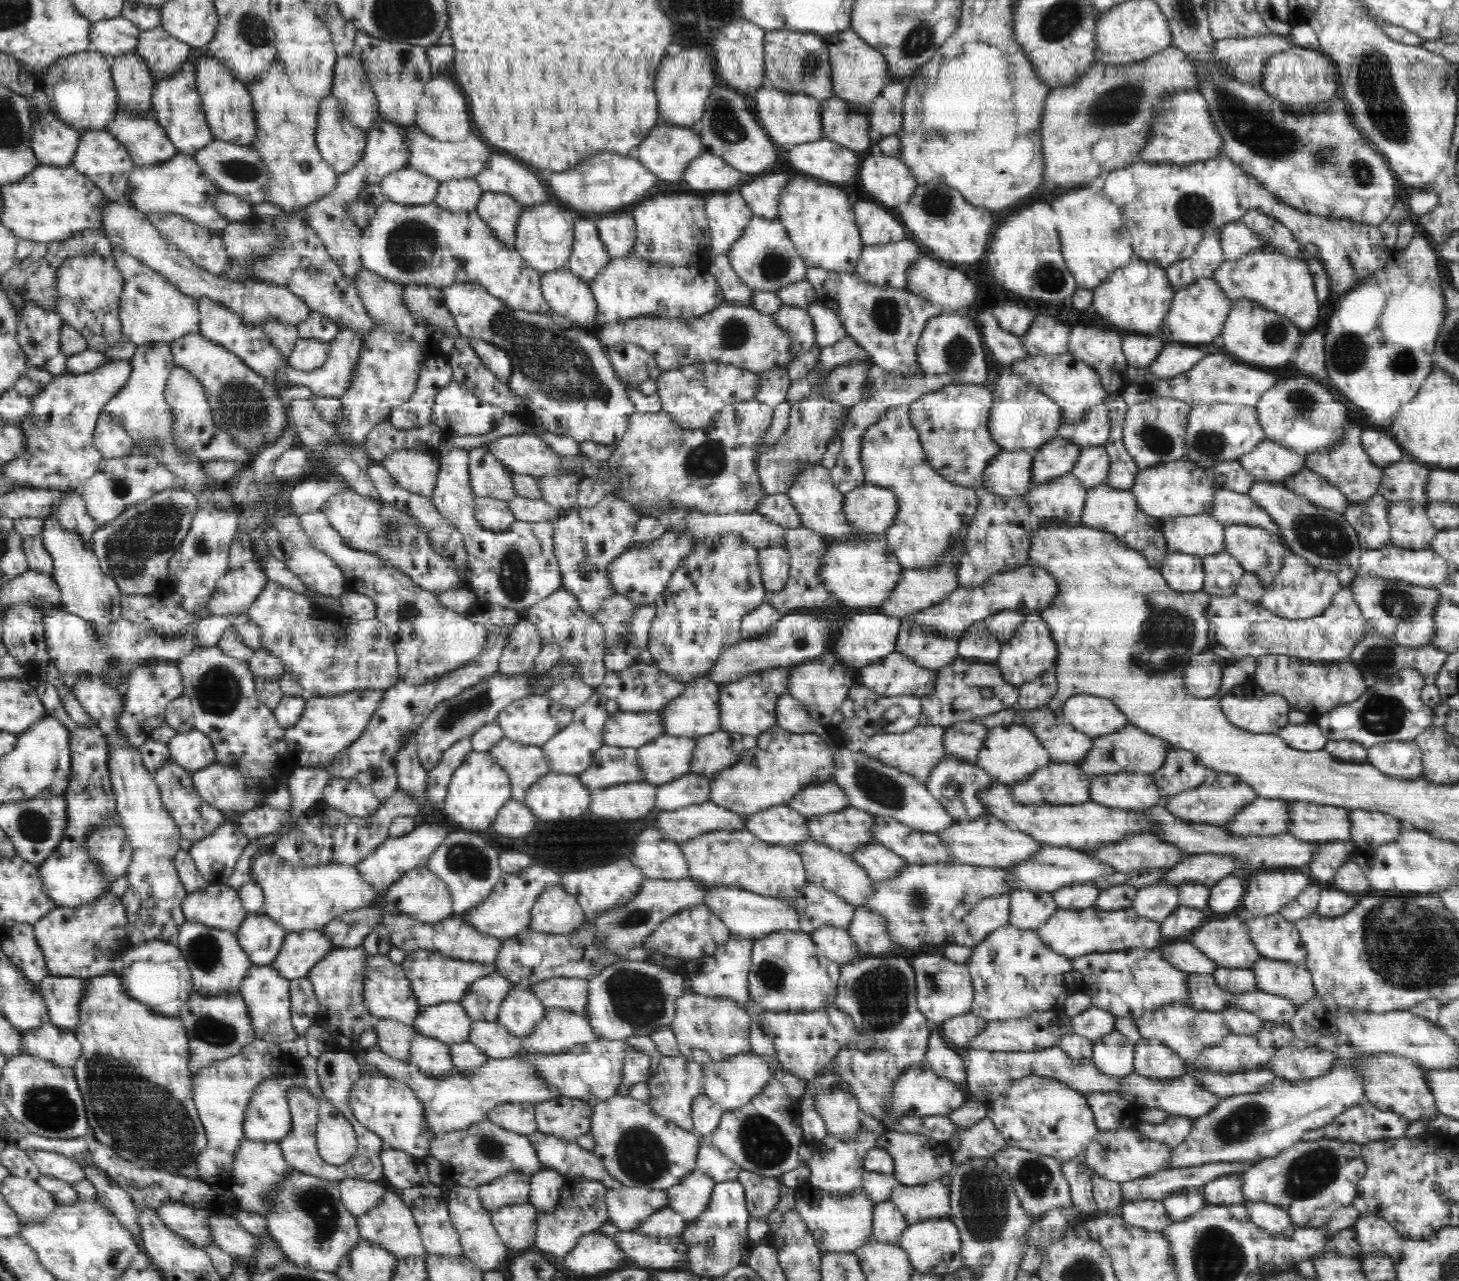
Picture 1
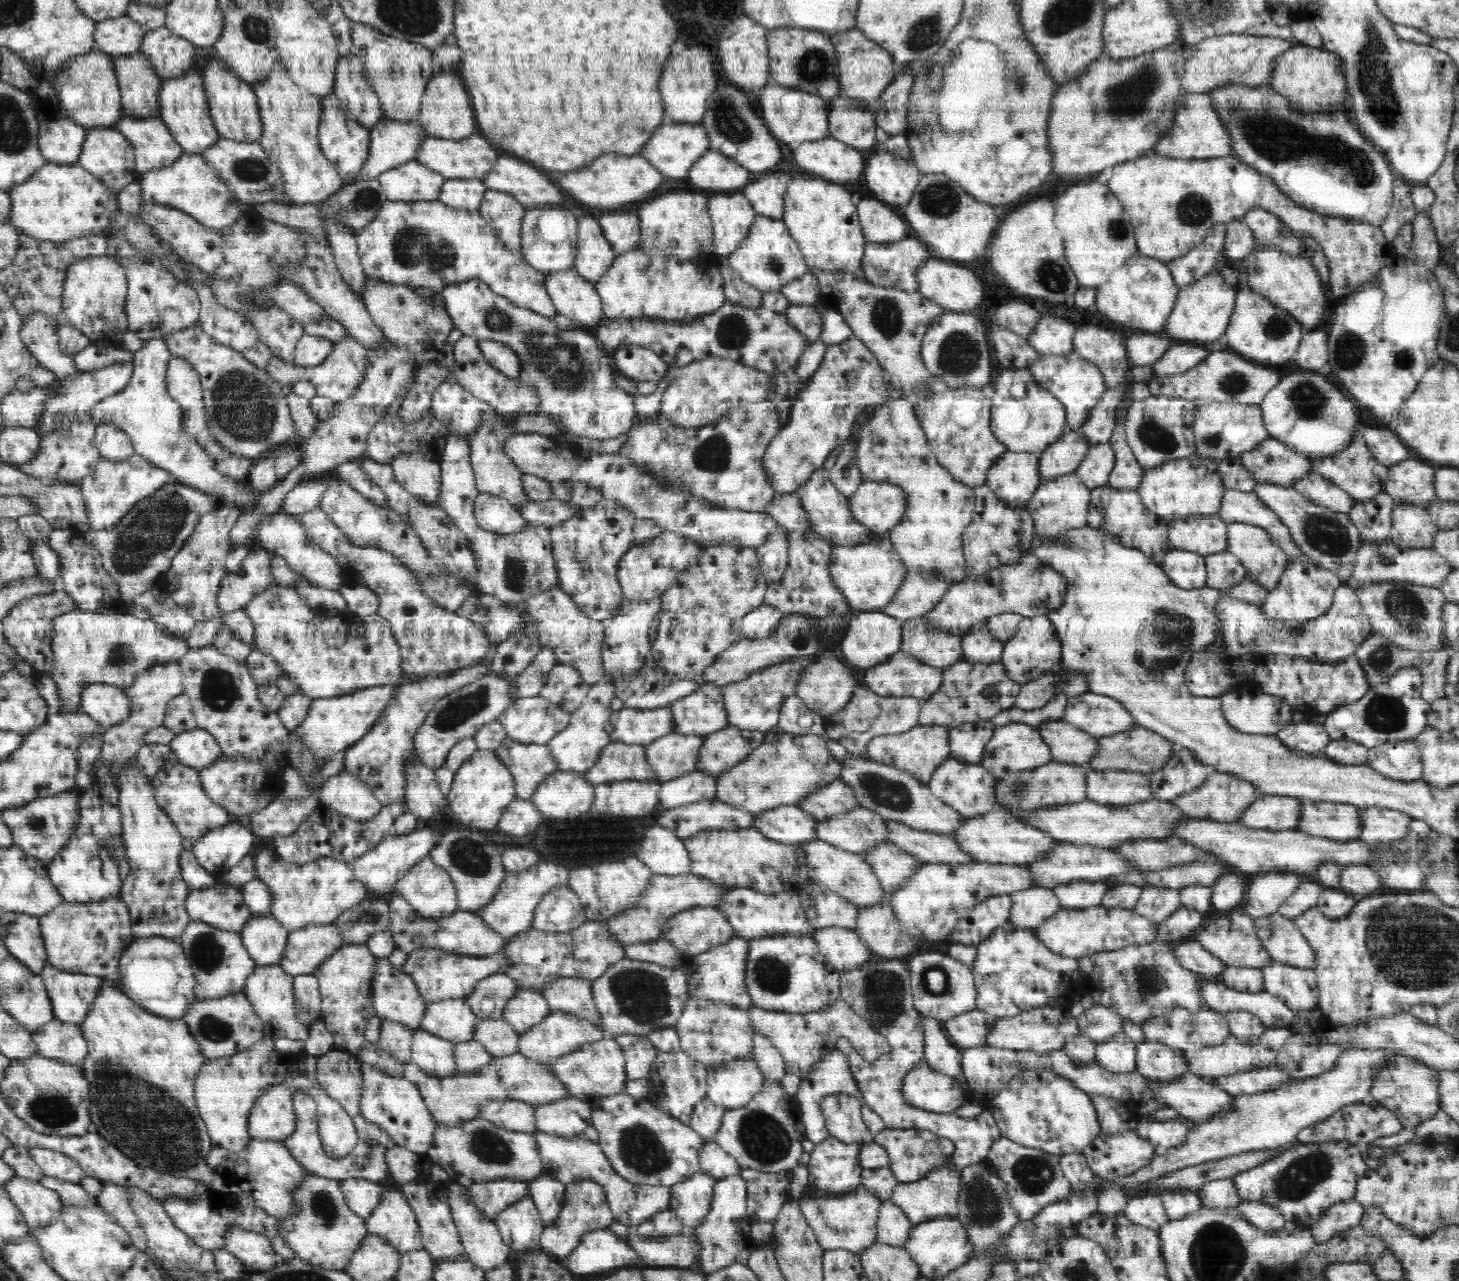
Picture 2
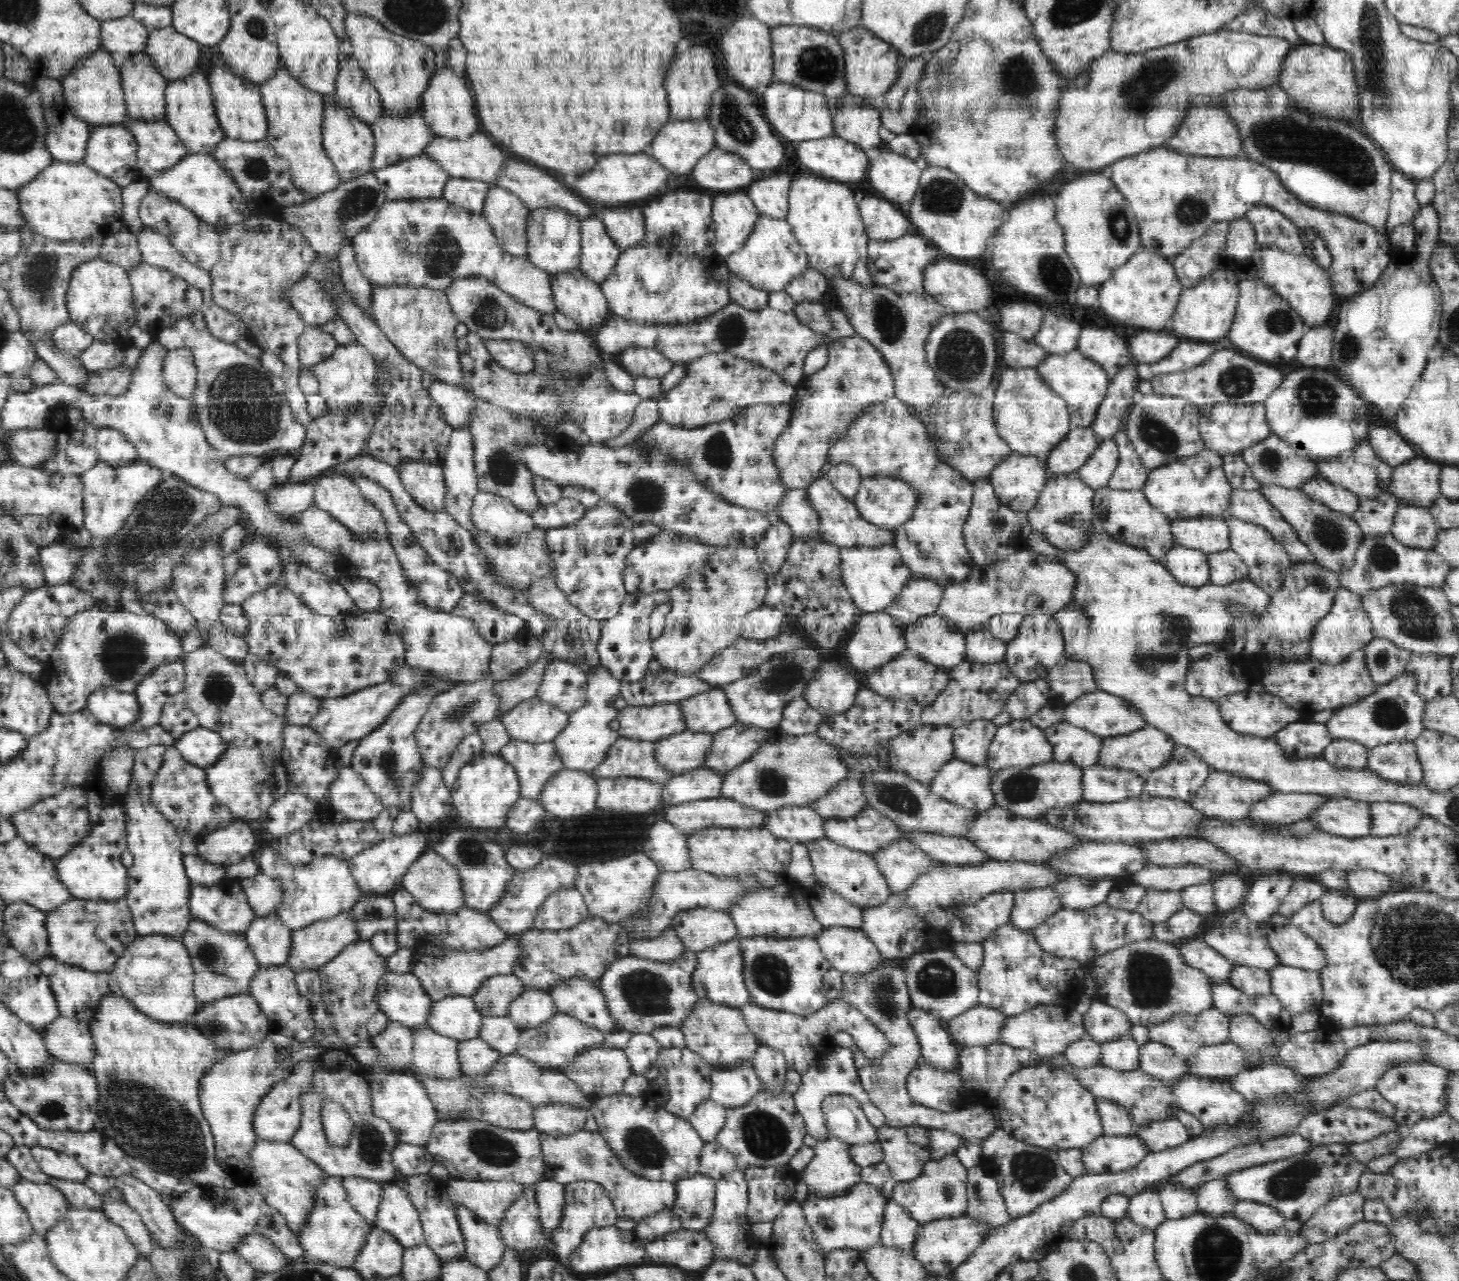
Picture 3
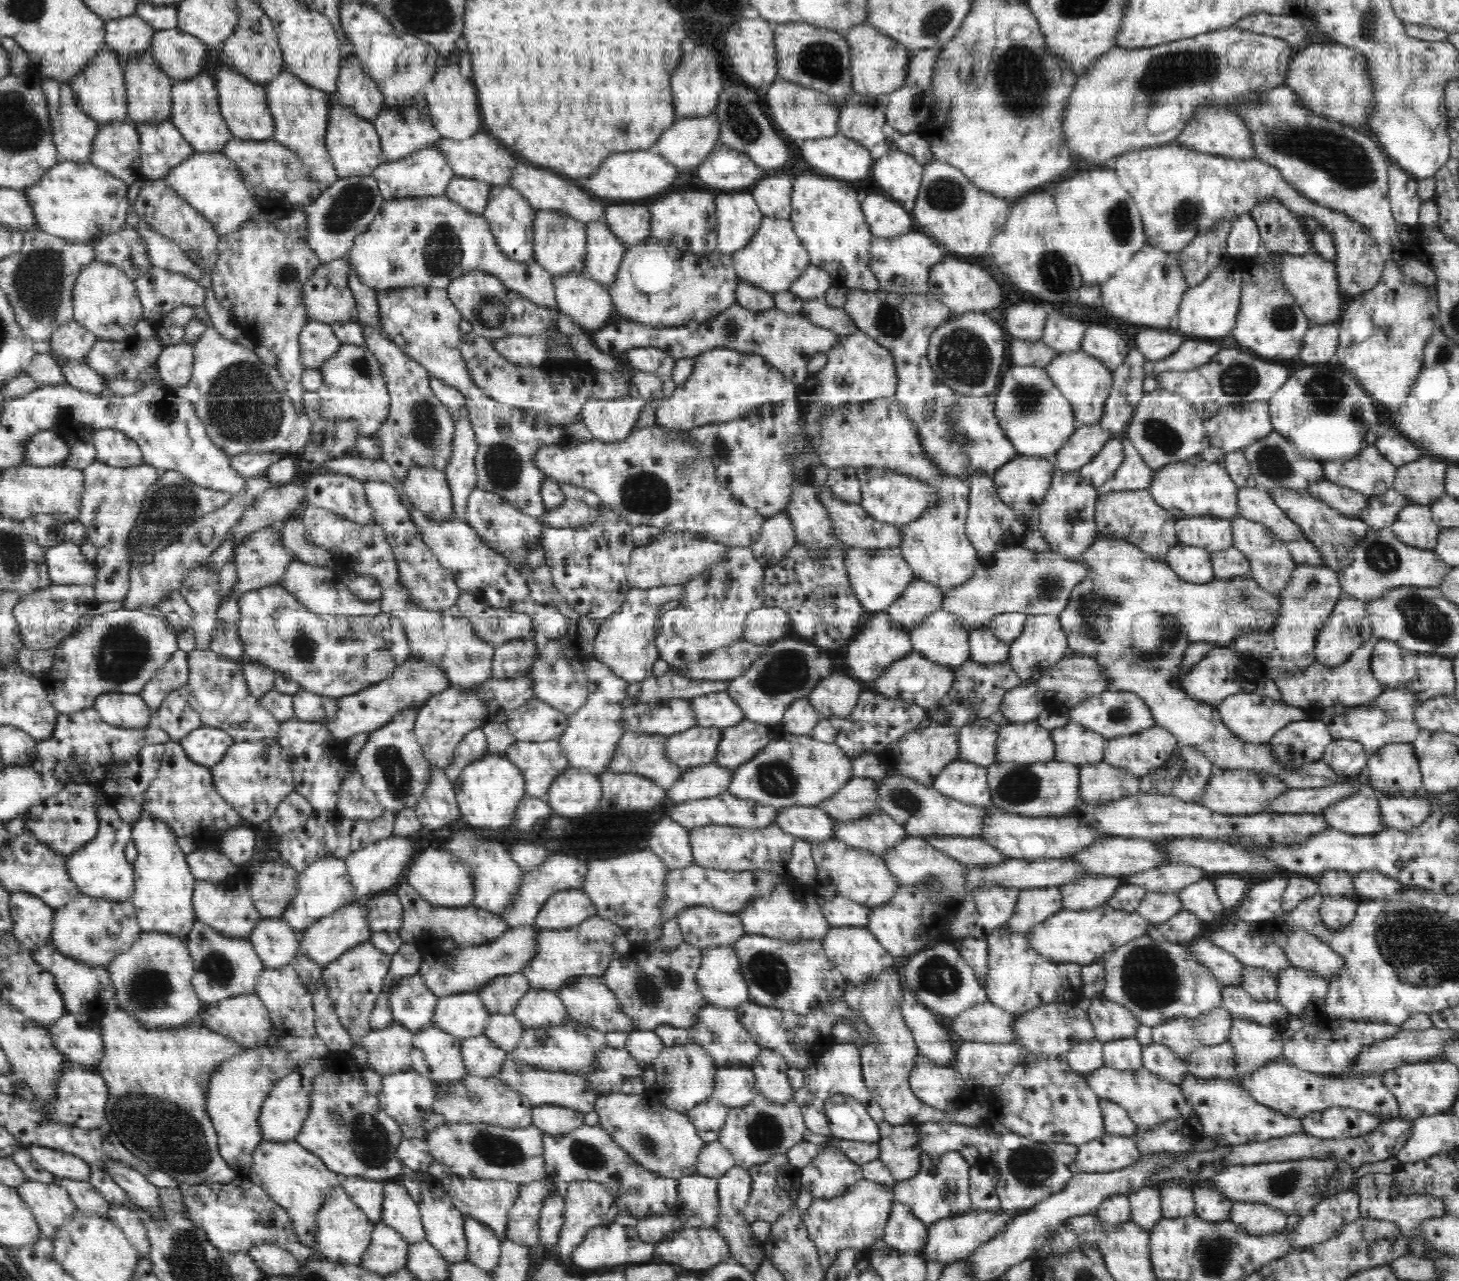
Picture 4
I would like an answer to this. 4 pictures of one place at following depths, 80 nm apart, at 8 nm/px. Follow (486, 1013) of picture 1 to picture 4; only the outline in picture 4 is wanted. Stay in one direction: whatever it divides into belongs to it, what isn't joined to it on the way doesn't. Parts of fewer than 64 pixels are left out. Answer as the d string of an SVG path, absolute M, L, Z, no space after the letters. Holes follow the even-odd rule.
M515 972L494 977L478 993L490 1014L510 1014L530 988L528 979L521 972Z

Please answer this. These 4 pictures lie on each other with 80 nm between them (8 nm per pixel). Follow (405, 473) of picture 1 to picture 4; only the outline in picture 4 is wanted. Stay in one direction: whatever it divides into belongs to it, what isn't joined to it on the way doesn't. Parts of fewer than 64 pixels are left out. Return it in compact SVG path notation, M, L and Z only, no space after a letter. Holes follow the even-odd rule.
M413 466L407 470L403 489L412 507L432 521L453 518L452 491L444 471Z

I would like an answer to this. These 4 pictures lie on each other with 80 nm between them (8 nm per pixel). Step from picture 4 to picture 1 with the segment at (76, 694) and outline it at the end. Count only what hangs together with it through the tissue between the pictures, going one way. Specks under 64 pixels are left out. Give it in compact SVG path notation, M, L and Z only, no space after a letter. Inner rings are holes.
M62 609L44 610L43 629L48 654L60 671L66 686L72 688L78 677L94 677L104 682L116 679L125 682L129 672L148 659L177 661L186 656L198 646L196 644L196 622L190 625L185 632L172 638L165 638L142 624L134 624L129 620L118 618L116 622L108 624L106 628L96 628L83 618L70 614ZM114 661L116 668L109 666Z

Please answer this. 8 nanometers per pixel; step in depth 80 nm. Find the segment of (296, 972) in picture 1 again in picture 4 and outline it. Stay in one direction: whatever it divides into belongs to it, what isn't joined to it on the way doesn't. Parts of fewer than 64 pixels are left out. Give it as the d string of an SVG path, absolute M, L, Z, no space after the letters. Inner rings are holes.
M360 900L352 905L340 908L340 910L334 912L334 915L314 922L308 928L298 932L299 947L296 957L305 956L316 964L325 966L353 946L370 941L372 932L368 928L368 923L366 923L366 916L368 916L368 911L366 911L366 907L362 907Z

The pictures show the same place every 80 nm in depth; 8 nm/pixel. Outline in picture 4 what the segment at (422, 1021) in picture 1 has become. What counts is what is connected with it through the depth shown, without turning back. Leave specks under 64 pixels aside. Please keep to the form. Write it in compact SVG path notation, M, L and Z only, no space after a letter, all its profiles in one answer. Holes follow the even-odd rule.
M466 991L439 997L431 1022L448 1034L466 1039L482 1035L490 1015L479 993Z

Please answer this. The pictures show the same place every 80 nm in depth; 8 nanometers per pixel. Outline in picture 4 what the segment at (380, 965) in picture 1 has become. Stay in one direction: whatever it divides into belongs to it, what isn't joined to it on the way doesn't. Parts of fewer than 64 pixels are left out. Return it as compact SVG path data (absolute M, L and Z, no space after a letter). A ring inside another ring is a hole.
M418 973L400 977L389 990L389 1007L394 1023L411 1031L432 1026L439 997L426 988Z

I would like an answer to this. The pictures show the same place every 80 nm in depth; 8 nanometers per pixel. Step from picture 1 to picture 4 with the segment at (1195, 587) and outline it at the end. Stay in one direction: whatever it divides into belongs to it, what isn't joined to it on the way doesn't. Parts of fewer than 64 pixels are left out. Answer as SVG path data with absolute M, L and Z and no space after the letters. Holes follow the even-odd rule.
M1176 544L1167 552L1164 562L1186 582L1206 584L1214 580L1211 552L1205 548Z

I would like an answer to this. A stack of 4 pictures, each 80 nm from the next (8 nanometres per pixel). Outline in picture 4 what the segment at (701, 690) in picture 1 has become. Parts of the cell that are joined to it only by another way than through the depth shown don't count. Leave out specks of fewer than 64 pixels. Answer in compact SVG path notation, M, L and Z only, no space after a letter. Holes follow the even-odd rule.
M724 690L691 699L696 719L695 726L702 728L726 728L738 724L743 718L742 710Z

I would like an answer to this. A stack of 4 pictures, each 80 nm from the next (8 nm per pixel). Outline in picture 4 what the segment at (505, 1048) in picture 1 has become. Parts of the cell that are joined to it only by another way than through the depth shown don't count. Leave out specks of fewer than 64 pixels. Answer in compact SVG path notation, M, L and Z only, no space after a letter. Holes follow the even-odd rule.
M491 1014L483 1035L508 1054L516 1051L525 1028L510 1014Z

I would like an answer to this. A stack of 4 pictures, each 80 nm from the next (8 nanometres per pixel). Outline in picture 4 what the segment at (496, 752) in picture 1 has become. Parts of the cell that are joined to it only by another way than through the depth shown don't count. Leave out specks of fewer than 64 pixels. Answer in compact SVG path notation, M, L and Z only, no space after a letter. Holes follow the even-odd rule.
M516 740L504 755L522 771L526 795L537 798L545 798L552 782L570 766L558 740Z

